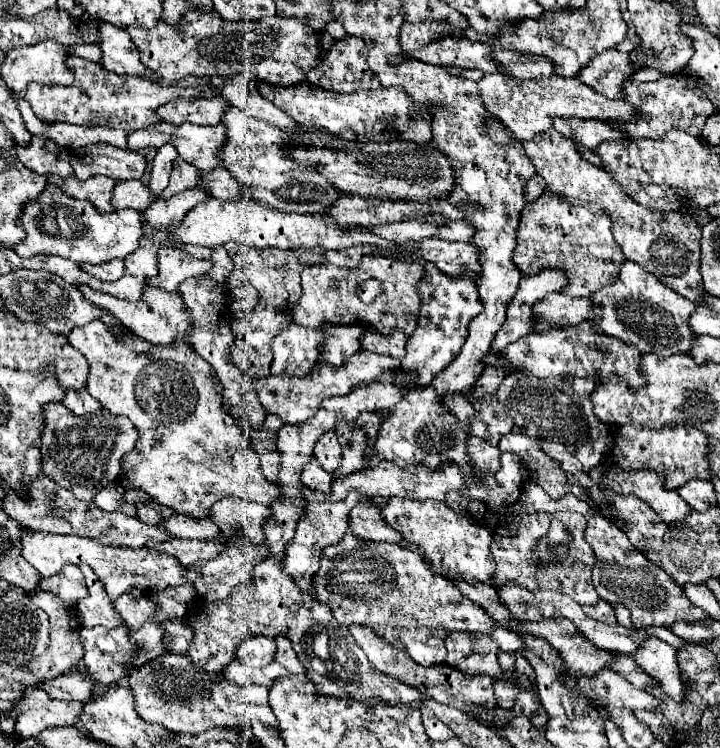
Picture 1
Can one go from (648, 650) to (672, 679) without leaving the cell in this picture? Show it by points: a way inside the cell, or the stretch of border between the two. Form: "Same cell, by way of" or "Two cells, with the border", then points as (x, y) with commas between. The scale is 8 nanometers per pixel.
Same cell, by way of (656, 660)

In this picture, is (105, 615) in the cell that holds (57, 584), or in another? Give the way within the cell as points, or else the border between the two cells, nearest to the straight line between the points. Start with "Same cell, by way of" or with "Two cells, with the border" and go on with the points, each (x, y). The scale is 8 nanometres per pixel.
Two cells, with the border (75, 606), (82, 598), (85, 598), (87, 596), (86, 581), (84, 575), (82, 574), (82, 571), (80, 570), (80, 567)

